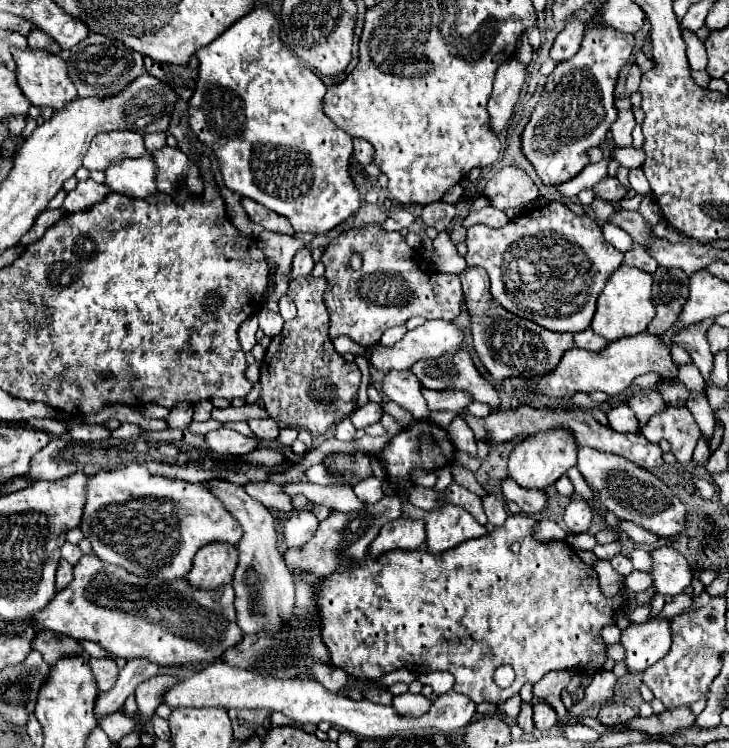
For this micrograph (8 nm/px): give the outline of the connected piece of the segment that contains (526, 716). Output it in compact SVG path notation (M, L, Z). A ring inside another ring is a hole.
M522 702L522 710L518 714L518 724L524 732L532 732L534 730L534 722L532 722L532 704L534 702Z

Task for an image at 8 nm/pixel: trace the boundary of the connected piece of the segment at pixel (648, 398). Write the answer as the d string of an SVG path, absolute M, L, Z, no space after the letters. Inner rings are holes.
M640 392L638 396L634 396L630 402L628 402L630 410L634 412L636 420L638 420L638 426L640 430L644 428L644 422L648 422L648 418L660 410L666 408L662 396L658 392Z

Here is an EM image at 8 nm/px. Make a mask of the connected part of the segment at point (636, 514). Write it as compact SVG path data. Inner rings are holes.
M580 448L578 450L578 470L588 482L588 486L594 490L596 498L618 518L630 520L638 524L640 528L668 538L672 534L678 534L684 530L686 522L686 510L684 504L676 498L676 494L650 470L636 466L634 462L618 456L618 454L608 454L600 452L594 448Z

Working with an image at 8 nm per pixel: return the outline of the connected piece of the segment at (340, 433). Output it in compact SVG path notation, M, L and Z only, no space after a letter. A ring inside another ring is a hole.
M350 418L336 424L336 438L342 442L354 442L356 440L356 428L352 426Z

